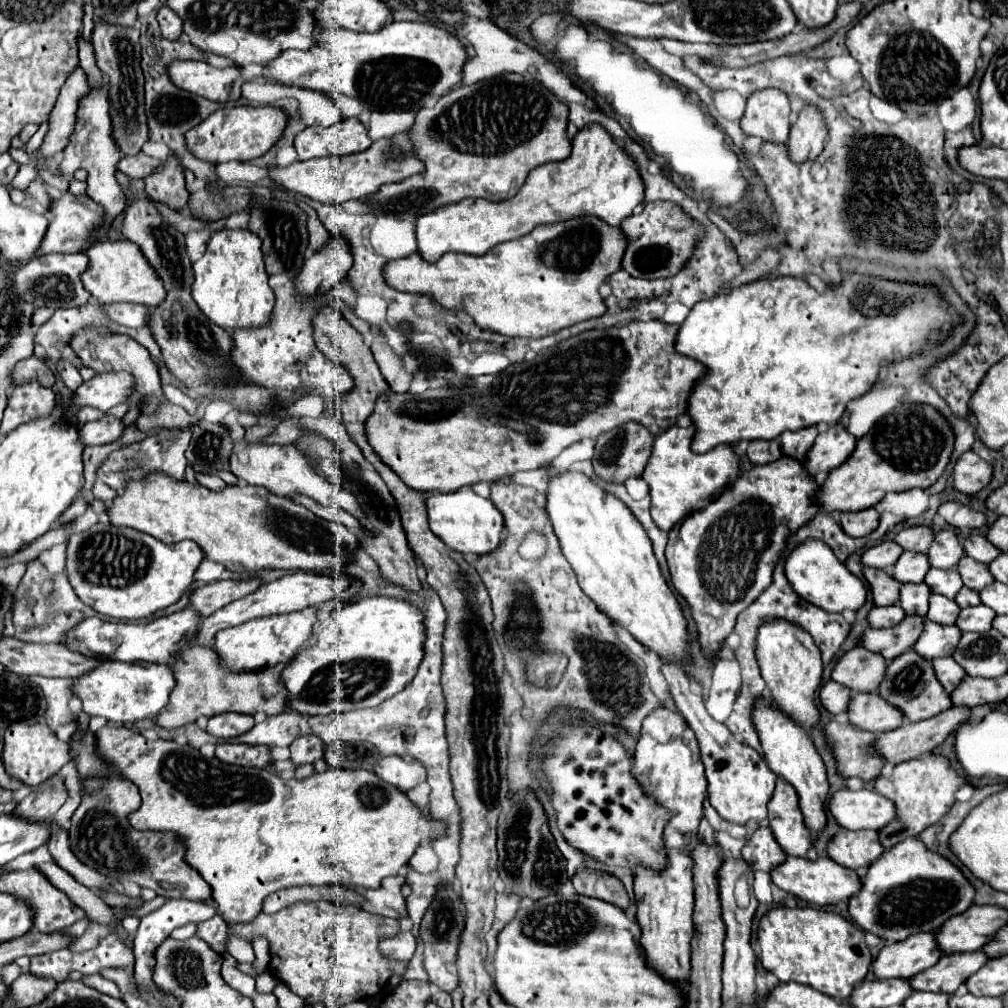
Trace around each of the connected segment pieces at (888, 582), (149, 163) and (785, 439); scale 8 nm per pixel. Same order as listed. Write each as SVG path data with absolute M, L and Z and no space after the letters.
M864 568L864 576L870 584L872 596L874 596L874 606L890 606L896 604L900 598L900 582L896 582L896 578L892 578L892 574L888 574L886 570L878 570L878 568Z
M140 152L140 154L134 154L134 156L122 156L122 160L118 162L118 170L136 180L136 178L146 178L160 164L162 164L160 160L150 158L144 152Z
M808 426L796 432L784 432L780 436L780 448L782 454L788 458L796 458L798 462L802 462L806 458L806 452L812 448L814 440L818 436L816 426Z

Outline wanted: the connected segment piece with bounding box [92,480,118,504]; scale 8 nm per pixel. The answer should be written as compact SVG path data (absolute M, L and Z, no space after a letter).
M96 480L96 484L94 484L94 496L98 498L98 500L102 500L104 504L112 504L114 502L114 498L118 496L118 492L116 490L112 490L110 486L106 486L104 482L100 482L100 480Z

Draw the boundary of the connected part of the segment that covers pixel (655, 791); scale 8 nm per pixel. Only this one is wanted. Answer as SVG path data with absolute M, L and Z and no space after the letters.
M668 708L654 710L642 724L640 740L636 744L632 776L642 790L656 798L660 806L672 812L664 828L666 866L652 870L646 866L634 868L634 894L636 894L636 920L642 928L640 944L646 950L648 964L660 970L662 976L686 982L690 978L690 938L694 932L694 884L692 884L692 850L700 844L698 826L702 820L702 802L706 798L706 776L698 750L698 742L688 728L686 720Z

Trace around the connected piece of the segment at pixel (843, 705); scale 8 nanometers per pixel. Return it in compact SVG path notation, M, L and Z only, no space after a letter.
M830 680L820 690L820 702L824 704L826 710L830 710L836 716L844 714L848 710L848 702L850 702L850 690L846 686L840 686L838 682Z

